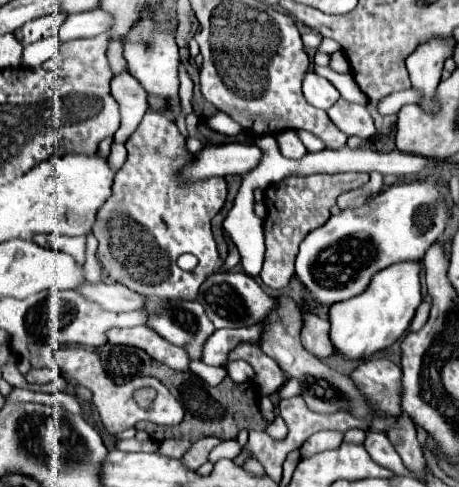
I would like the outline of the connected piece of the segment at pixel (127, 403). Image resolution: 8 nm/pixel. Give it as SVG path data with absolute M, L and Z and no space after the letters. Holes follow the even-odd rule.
M67 345L61 349L61 369L65 373L65 381L67 381L67 389L63 393L69 393L69 395L75 395L75 389L77 387L87 387L91 393L93 393L93 399L95 401L95 407L99 411L99 417L101 417L101 423L105 427L107 433L111 435L117 435L133 425L137 425L139 421L145 421L145 419L151 419L153 415L157 413L165 413L167 411L167 403L169 403L169 389L157 381L155 377L135 377L131 379L129 383L123 383L123 385L117 385L113 383L107 375L105 375L105 369L97 363L97 353L93 353L91 349L85 349L85 347L77 347L77 345ZM139 387L155 387L157 389L157 399L151 403L149 409L141 409L135 399L133 399L133 391L137 391Z

